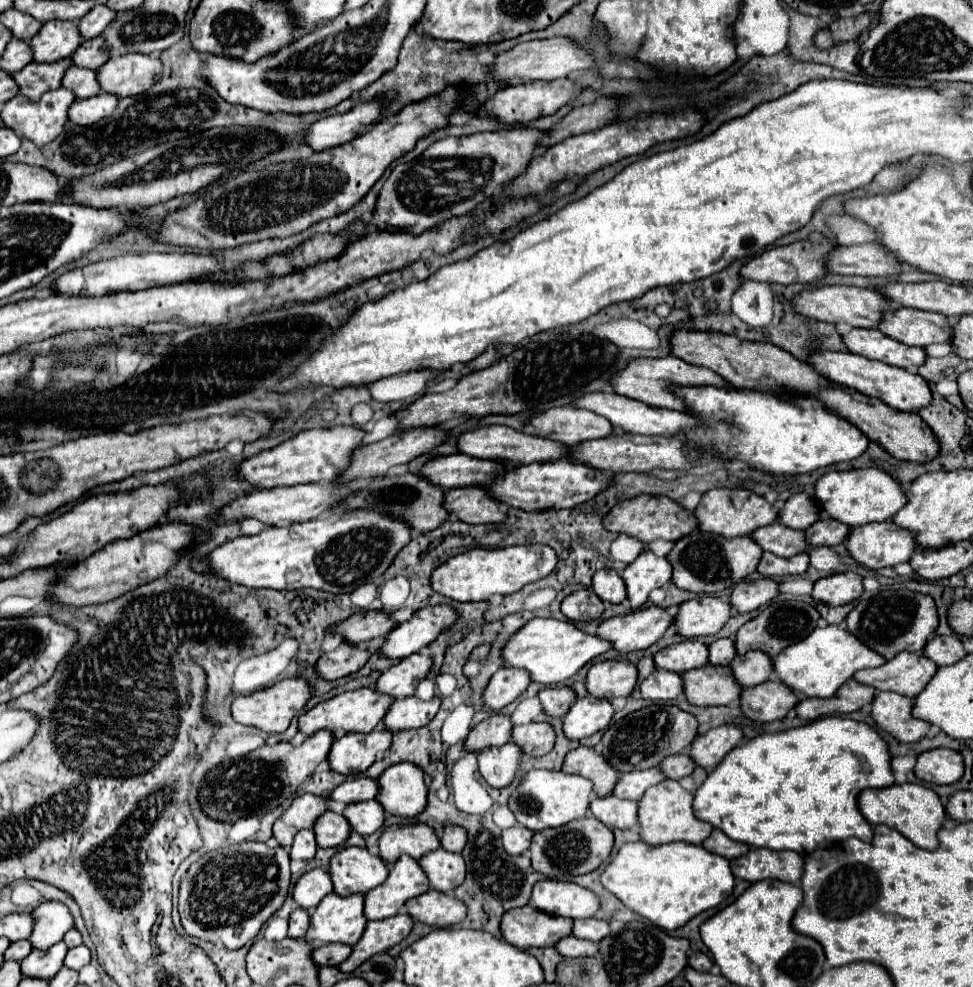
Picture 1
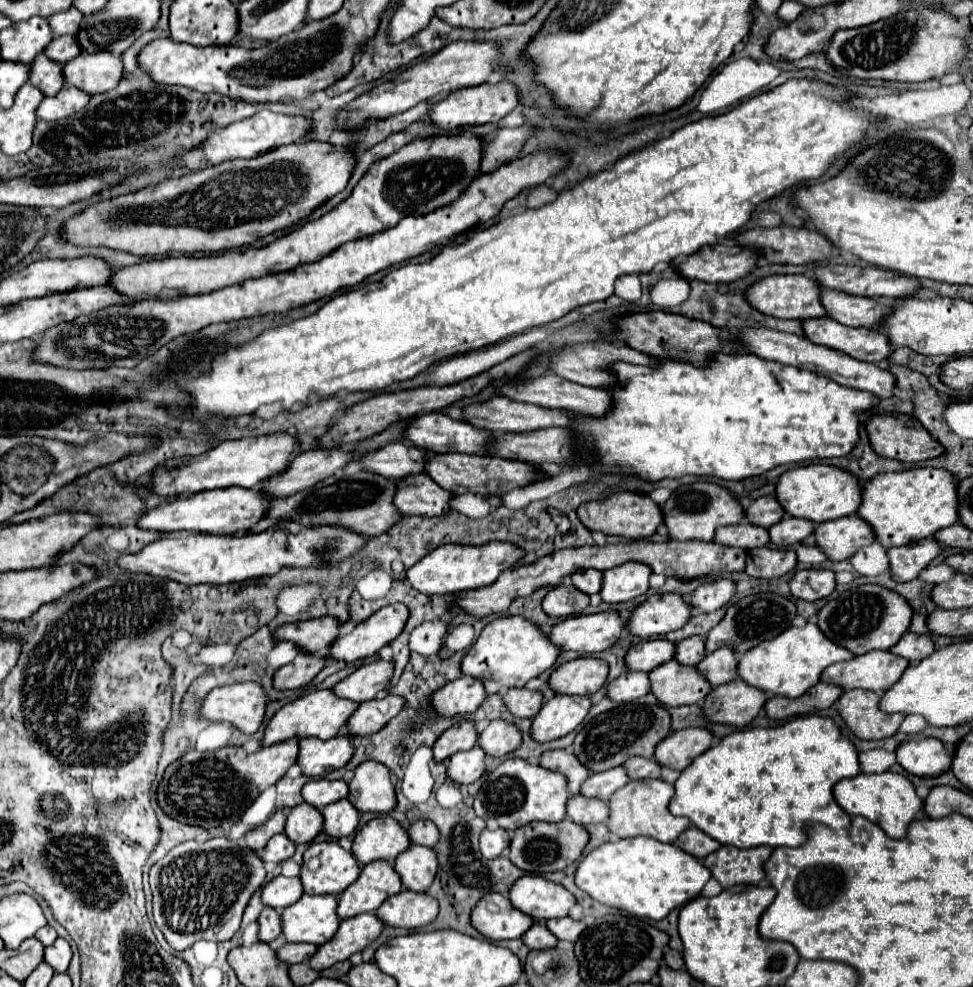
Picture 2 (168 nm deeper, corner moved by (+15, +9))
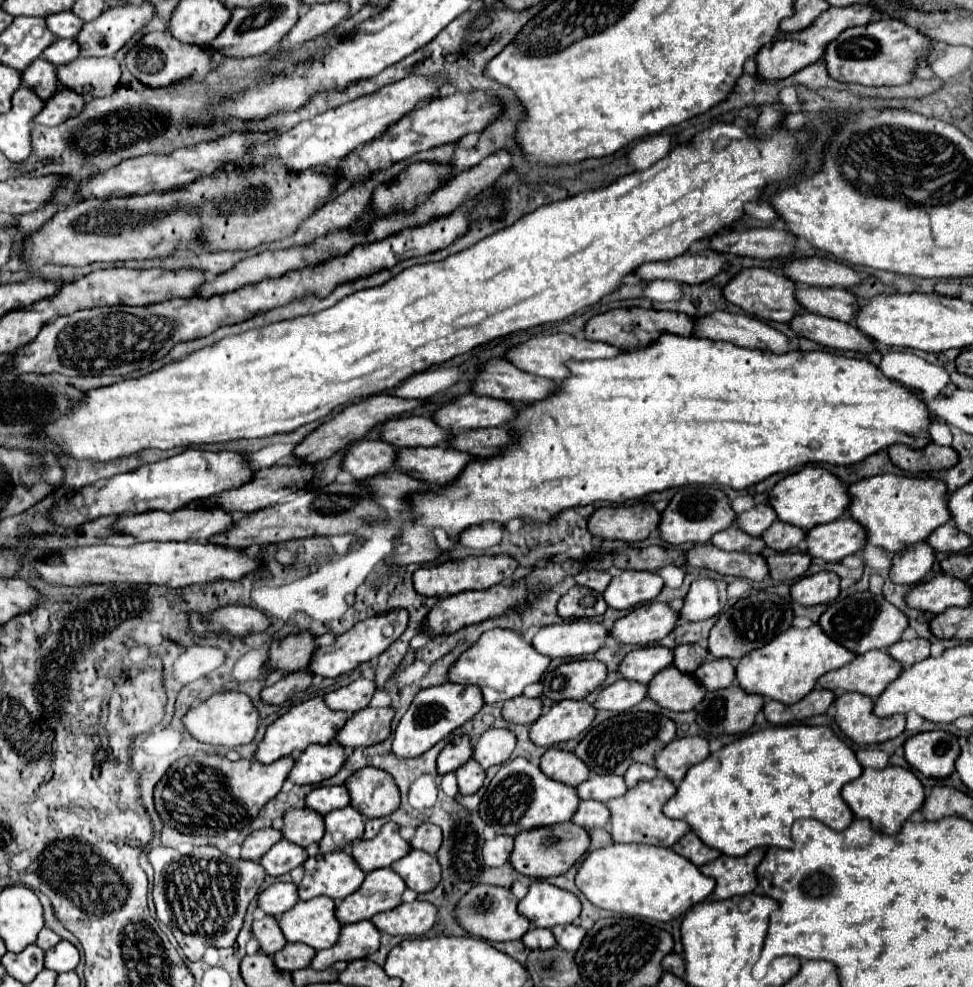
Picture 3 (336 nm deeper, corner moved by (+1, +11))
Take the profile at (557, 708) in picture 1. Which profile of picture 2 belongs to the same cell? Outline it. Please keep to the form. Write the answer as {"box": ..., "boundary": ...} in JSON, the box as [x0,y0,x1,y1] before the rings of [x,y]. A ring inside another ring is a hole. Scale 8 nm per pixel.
{"box":[503,687,543,717],"boundary":[[[517,687],[509,689],[503,695],[505,707],[515,715],[515,717],[535,717],[539,709],[543,707],[543,695],[539,691],[527,689],[527,687]]]}

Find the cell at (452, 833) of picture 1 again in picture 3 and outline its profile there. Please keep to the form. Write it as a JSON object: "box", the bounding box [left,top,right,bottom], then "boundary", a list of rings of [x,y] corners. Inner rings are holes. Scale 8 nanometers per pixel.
{"box":[409,823,443,855],"boundary":[[[423,823],[417,827],[415,837],[409,841],[409,845],[411,845],[411,849],[419,849],[429,855],[435,855],[439,851],[441,839],[443,839],[443,835],[441,835],[439,827],[435,827],[433,823]]]}

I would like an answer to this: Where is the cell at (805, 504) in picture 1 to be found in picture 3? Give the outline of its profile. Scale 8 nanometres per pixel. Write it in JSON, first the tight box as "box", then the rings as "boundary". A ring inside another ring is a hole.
{"box":[735,503,777,537],"boundary":[[[767,503],[755,505],[753,509],[749,509],[745,513],[739,513],[735,517],[737,529],[741,529],[743,533],[747,533],[751,537],[759,537],[775,521],[777,521],[777,515],[775,515],[775,511]]]}

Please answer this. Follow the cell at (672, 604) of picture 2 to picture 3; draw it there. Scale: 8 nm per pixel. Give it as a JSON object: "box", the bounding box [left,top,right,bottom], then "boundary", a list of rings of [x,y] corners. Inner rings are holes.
{"box":[609,603,679,645],"boundary":[[[667,603],[641,605],[629,615],[617,619],[609,629],[609,637],[625,645],[651,645],[669,635],[677,619],[679,613]]]}

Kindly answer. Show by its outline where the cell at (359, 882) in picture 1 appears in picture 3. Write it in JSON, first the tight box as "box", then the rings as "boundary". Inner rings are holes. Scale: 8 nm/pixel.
{"box":[297,851,365,901],"boundary":[[[333,851],[327,855],[309,857],[303,863],[305,875],[297,883],[301,901],[309,901],[319,895],[327,895],[333,901],[341,901],[351,895],[365,879],[365,873],[357,867],[351,855]]]}

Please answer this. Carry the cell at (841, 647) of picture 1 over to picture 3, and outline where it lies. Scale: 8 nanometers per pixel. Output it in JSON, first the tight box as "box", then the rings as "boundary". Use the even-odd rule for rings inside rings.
{"box":[735,625,855,705],"boundary":[[[813,625],[809,629],[789,627],[771,643],[743,655],[735,667],[735,679],[745,693],[755,693],[781,701],[785,705],[793,705],[815,687],[821,675],[847,665],[851,659],[855,659],[855,655],[851,655],[845,647],[839,647],[835,641],[827,639],[827,635],[819,631],[819,625]]]}

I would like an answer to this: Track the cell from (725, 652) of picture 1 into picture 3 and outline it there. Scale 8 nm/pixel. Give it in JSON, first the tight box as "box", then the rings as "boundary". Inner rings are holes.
{"box":[673,645,709,673],"boundary":[[[679,645],[677,649],[673,649],[673,665],[681,671],[681,673],[693,673],[701,663],[705,663],[709,659],[707,649],[703,649],[701,645]]]}

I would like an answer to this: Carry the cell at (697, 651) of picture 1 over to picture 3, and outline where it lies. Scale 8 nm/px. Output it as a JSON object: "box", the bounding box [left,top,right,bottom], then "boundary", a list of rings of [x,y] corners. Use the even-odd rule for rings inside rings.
{"box":[619,645,673,685],"boundary":[[[661,645],[641,647],[625,655],[625,659],[619,663],[619,675],[623,679],[631,679],[637,683],[647,685],[661,669],[671,665],[673,651]]]}

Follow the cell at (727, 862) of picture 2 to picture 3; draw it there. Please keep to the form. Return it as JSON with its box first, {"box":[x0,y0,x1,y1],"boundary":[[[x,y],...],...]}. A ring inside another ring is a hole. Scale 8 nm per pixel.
{"box":[699,849,765,901],"boundary":[[[755,849],[739,859],[721,855],[719,859],[699,867],[703,875],[713,877],[717,883],[713,891],[715,901],[723,901],[735,895],[747,895],[747,893],[757,891],[759,885],[755,883],[755,867],[759,865],[759,859],[763,859],[763,855],[765,855],[763,849]]]}

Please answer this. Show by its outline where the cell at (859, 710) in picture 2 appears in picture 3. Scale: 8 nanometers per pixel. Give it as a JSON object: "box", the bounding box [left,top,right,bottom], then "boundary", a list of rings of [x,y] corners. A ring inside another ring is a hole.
{"box":[835,693,905,745],"boundary":[[[839,693],[835,697],[835,721],[845,737],[859,745],[895,739],[905,729],[905,715],[879,719],[873,715],[873,699],[859,693]]]}

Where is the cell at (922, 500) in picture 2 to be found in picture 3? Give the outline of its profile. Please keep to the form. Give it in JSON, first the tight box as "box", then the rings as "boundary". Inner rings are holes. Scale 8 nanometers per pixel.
{"box":[849,475,947,553],"boundary":[[[877,475],[853,483],[849,489],[849,515],[867,531],[867,545],[897,553],[903,547],[925,541],[931,531],[947,523],[947,487],[939,479],[919,479],[901,475]]]}

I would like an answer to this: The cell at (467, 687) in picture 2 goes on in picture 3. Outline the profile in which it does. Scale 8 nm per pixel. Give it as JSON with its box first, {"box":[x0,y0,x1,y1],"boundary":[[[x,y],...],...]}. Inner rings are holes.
{"box":[393,683,483,759],"boundary":[[[443,683],[431,689],[423,689],[415,695],[407,713],[401,717],[395,735],[393,735],[393,755],[399,759],[413,759],[429,751],[441,739],[445,739],[451,731],[461,727],[473,715],[477,715],[483,707],[483,695],[479,695],[479,687],[463,687]]]}

